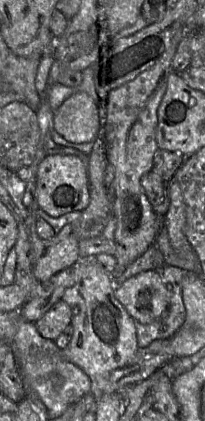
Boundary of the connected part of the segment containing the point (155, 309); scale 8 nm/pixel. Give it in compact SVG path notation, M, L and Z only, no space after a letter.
M157 269L143 271L121 282L114 280L114 294L128 314L142 324L161 318L170 303L170 292Z

